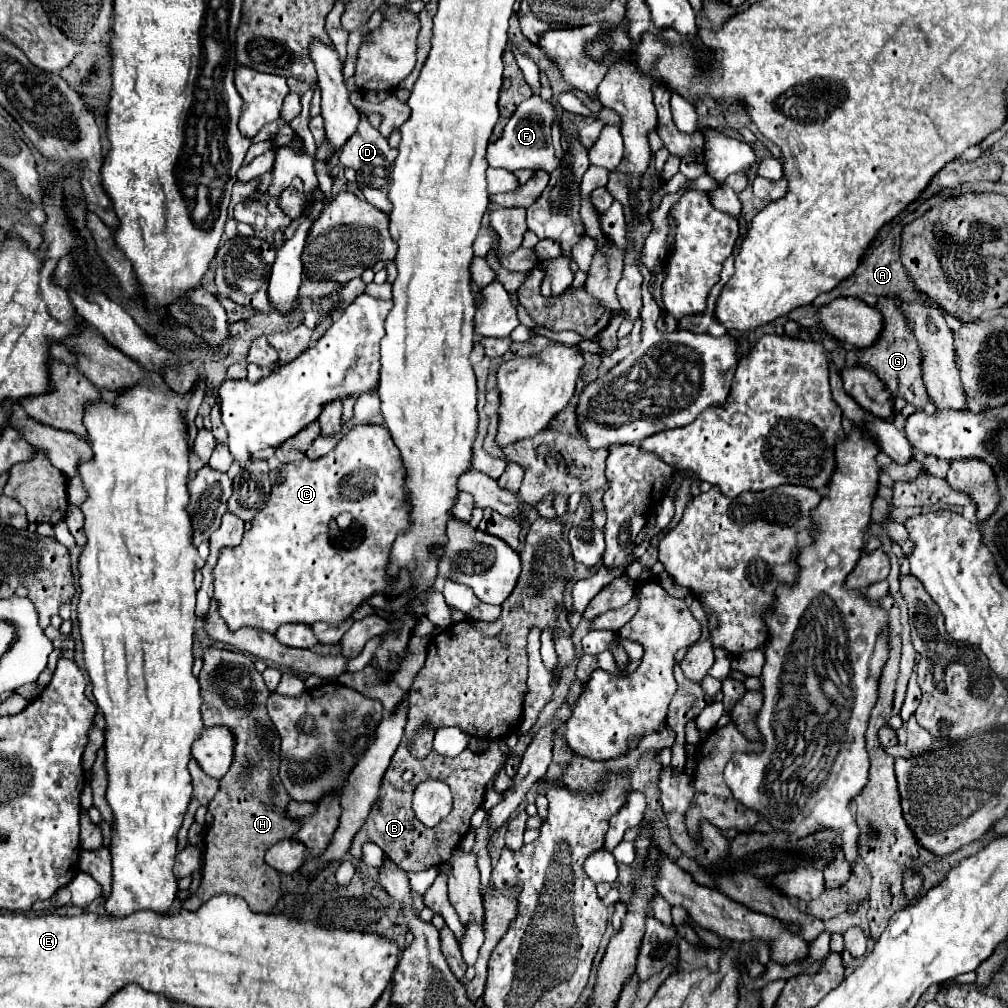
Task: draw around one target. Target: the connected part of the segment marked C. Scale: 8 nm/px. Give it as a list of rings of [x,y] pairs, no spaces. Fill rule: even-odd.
[[[356,425],[324,457],[316,461],[304,457],[296,463],[280,465],[280,471],[286,481],[274,485],[268,505],[254,517],[252,529],[244,533],[242,543],[232,549],[222,549],[214,567],[218,611],[232,631],[240,627],[258,627],[276,633],[284,623],[312,625],[316,621],[340,625],[374,593],[386,593],[392,587],[396,587],[398,593],[408,589],[410,579],[406,573],[400,575],[396,585],[388,585],[384,573],[398,531],[404,531],[410,525],[410,507],[404,501],[404,467],[384,425]],[[344,511],[348,511],[354,521],[338,535],[330,535],[330,523]]]

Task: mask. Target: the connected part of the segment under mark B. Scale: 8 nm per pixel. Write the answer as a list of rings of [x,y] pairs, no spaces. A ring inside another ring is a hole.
[[[500,739],[492,741],[490,749],[486,753],[474,753],[474,751],[466,749],[466,751],[462,751],[456,757],[444,757],[444,755],[440,755],[440,753],[436,753],[432,749],[428,757],[416,759],[416,757],[412,757],[408,753],[406,743],[402,741],[398,745],[396,753],[392,755],[388,771],[382,777],[382,787],[380,787],[380,793],[378,793],[378,801],[374,803],[374,807],[372,807],[368,819],[364,821],[364,825],[360,827],[358,835],[352,839],[350,855],[352,857],[360,857],[362,845],[370,841],[370,843],[376,843],[392,859],[392,863],[396,863],[404,871],[424,871],[428,867],[438,867],[438,865],[446,863],[448,857],[450,857],[450,851],[454,849],[454,845],[470,829],[470,817],[484,801],[486,783],[496,773],[496,769],[500,765],[504,765],[506,757],[504,757],[504,753],[500,751],[498,745],[500,745]],[[406,769],[414,771],[414,779],[410,783],[402,781],[402,773]],[[426,779],[444,781],[452,789],[452,797],[454,797],[454,807],[452,807],[450,815],[444,817],[440,821],[440,825],[436,825],[432,829],[424,827],[414,817],[414,811],[410,807],[414,787],[418,783],[426,781]]]

